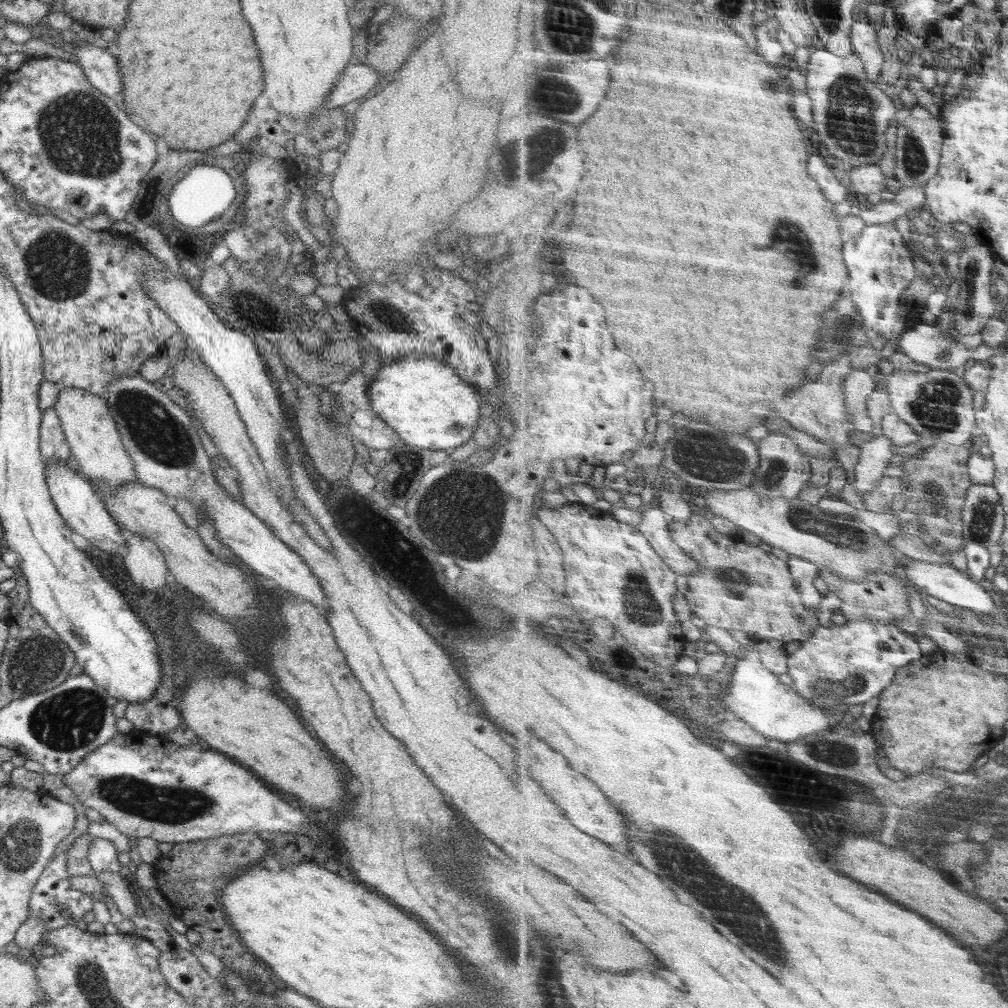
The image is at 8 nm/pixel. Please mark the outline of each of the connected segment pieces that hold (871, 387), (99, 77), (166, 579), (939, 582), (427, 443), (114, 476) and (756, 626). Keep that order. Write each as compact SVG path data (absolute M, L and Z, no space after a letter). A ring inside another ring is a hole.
M872 369L853 370L845 379L844 389L848 399L848 409L860 431L872 432L874 430L874 420L867 410L869 409L869 396L876 392L878 385Z
M100 43L88 44L80 49L74 50L73 61L78 63L92 83L94 88L112 97L116 102L124 102L122 92L122 75L118 68L118 59L102 46Z
M125 534L128 553L123 558L124 568L134 584L140 584L148 591L159 591L171 582L164 555L152 540Z
M912 559L910 562L906 562L904 570L904 575L910 578L920 589L928 592L931 596L942 598L942 600L949 604L972 609L977 614L1006 614L1006 612L996 609L998 604L996 604L994 596L980 582L974 580L968 573L961 572L953 565Z
M405 357L381 366L368 384L368 399L376 415L400 435L402 442L450 452L473 438L483 414L478 391L444 361Z
M63 387L53 407L60 417L60 425L71 450L72 463L87 480L97 481L106 491L118 491L125 485L139 484L135 465L124 449L106 399L82 389Z
M695 514L687 522L671 519L671 532L674 540L680 543L685 551L700 562L700 571L688 576L689 588L685 596L691 608L706 624L728 628L728 630L746 630L752 636L760 636L766 640L782 640L796 642L810 640L814 632L820 628L818 613L812 612L804 605L803 593L796 584L789 561L784 561L776 554L766 552L759 545L753 546L745 541L736 542L730 535L722 534L714 528L711 520L704 514Z

